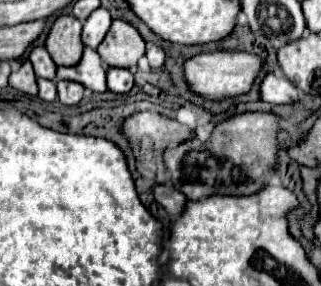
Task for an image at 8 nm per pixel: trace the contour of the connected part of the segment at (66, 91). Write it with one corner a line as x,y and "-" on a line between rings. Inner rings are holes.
60,80
58,82
58,98
62,104
66,106
72,106
72,104
78,104
82,100
82,94
84,94
84,88
82,84
78,82
66,82
66,80

